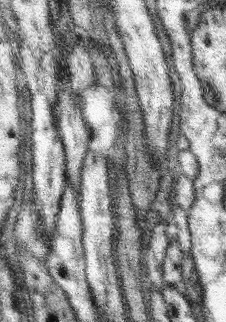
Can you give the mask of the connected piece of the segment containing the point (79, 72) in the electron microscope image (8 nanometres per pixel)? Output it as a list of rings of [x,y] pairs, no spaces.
[[[76,40],[72,52],[67,57],[68,79],[72,91],[76,91],[76,96],[87,87],[93,86],[95,75],[91,57],[83,46],[83,42]]]

